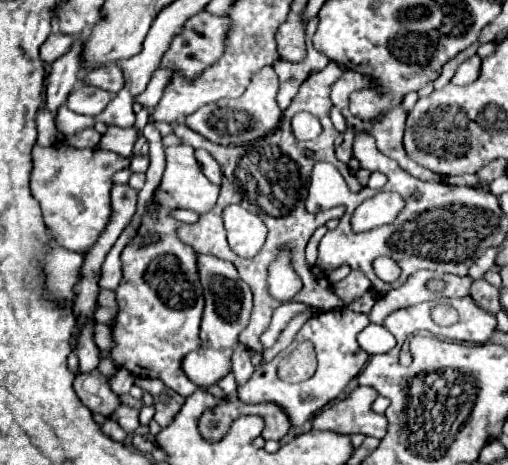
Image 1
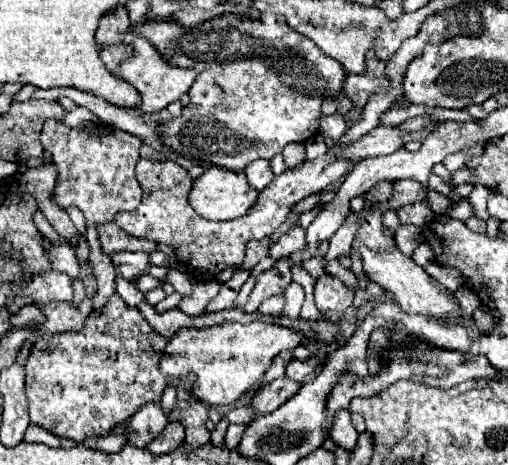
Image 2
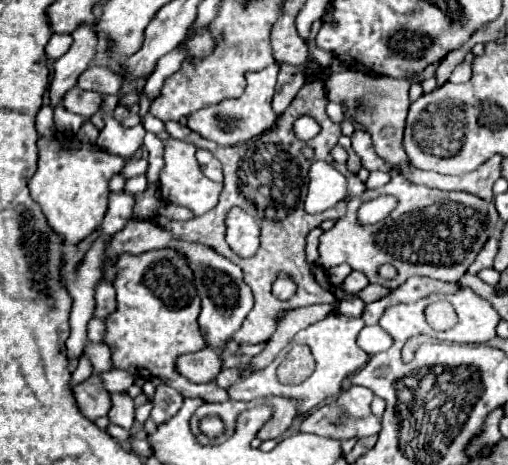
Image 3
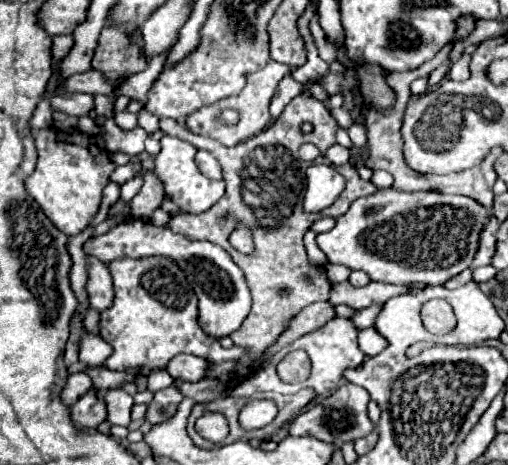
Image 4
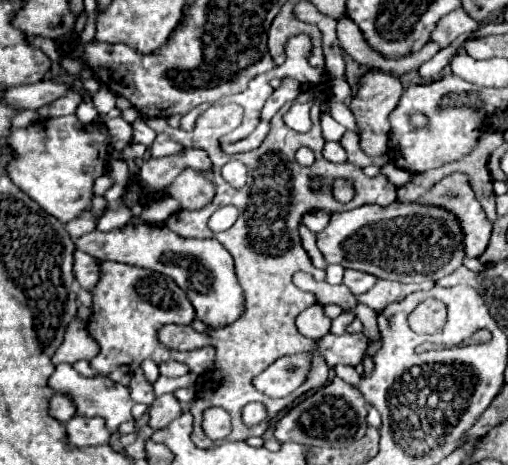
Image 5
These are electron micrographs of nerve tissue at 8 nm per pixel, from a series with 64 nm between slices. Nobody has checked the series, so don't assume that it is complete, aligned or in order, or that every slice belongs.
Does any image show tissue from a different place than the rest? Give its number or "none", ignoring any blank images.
2

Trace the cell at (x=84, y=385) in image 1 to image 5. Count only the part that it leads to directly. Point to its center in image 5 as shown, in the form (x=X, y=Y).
(x=82, y=432)

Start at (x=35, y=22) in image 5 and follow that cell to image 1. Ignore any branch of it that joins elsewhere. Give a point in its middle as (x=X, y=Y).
(x=85, y=10)

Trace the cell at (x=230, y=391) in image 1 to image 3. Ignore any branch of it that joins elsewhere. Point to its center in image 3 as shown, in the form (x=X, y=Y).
(x=225, y=380)

